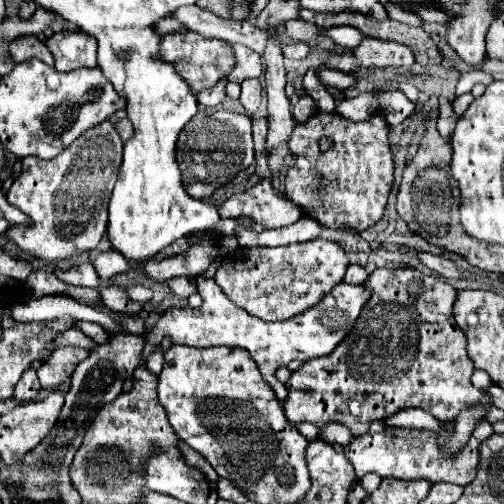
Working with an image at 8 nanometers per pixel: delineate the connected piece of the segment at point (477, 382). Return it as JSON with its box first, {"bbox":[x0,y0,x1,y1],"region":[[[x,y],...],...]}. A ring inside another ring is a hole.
{"bbox":[471,370,491,392],"region":[[[475,370],[471,382],[473,382],[475,388],[479,388],[479,390],[483,390],[483,392],[487,392],[487,390],[491,388],[491,378],[489,378],[487,372],[483,372],[483,370]]]}

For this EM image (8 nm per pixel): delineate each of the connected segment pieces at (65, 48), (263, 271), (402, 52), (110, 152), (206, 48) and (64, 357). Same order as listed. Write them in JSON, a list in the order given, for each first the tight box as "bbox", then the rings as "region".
[{"bbox":[45,32,97,72],"region":[[[85,32],[55,34],[45,44],[55,56],[55,68],[59,72],[69,72],[81,66],[97,66],[97,42]]]},{"bbox":[215,238,349,320],"region":[[[315,238],[309,242],[297,242],[277,248],[257,248],[247,250],[245,258],[223,258],[217,272],[215,282],[221,290],[251,316],[259,316],[261,320],[287,320],[315,304],[323,294],[327,294],[333,286],[337,286],[345,270],[349,266],[347,254],[339,244]]]},{"bbox":[329,38,413,72],"region":[[[365,38],[355,50],[353,56],[333,56],[329,68],[337,68],[341,72],[351,72],[355,66],[413,66],[413,52],[397,42],[385,42],[377,38]]]},{"bbox":[7,120,123,260],"region":[[[109,120],[83,132],[53,160],[39,160],[37,156],[23,158],[23,170],[13,180],[7,202],[27,214],[31,223],[10,225],[7,238],[15,242],[21,252],[39,260],[73,258],[95,250],[107,228],[107,204],[121,158],[123,140]]]},{"bbox":[159,32,235,94],"region":[[[185,32],[185,34],[167,34],[161,38],[161,52],[159,60],[165,60],[167,64],[173,64],[175,72],[187,82],[193,94],[199,94],[201,90],[213,88],[221,78],[225,78],[233,66],[235,66],[235,54],[229,42],[217,40],[217,38],[205,38],[197,32]]]},{"bbox":[37,346,89,388],"region":[[[79,346],[57,348],[49,356],[49,360],[43,362],[41,368],[37,370],[41,386],[43,388],[55,388],[57,384],[61,384],[67,376],[71,376],[75,366],[87,358],[87,354],[89,352],[85,348],[79,348]]]}]

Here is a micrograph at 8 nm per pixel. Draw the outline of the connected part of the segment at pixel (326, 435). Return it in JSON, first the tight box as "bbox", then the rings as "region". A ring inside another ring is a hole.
{"bbox":[317,422,353,446],"region":[[[327,422],[321,428],[321,432],[319,432],[317,438],[323,440],[323,442],[327,442],[327,444],[331,444],[331,446],[343,446],[343,444],[347,444],[347,442],[353,440],[353,434],[347,430],[347,426],[343,426],[339,422]]]}

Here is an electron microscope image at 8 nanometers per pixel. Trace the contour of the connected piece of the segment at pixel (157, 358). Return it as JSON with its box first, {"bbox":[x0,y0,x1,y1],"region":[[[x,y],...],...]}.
{"bbox":[145,348,163,376],"region":[[[157,348],[149,358],[147,358],[147,364],[145,364],[155,376],[159,376],[161,372],[161,366],[163,366],[163,352]]]}

